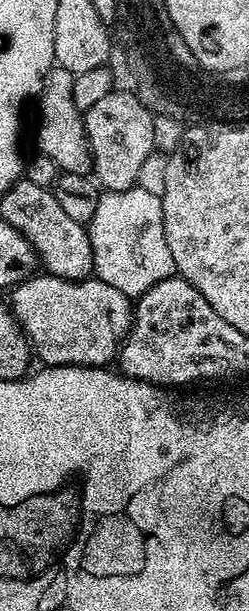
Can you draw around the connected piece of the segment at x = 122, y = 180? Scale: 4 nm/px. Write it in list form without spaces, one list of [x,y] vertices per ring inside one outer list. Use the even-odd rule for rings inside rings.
[[[113,90],[108,97],[96,101],[92,109],[84,112],[84,118],[93,178],[107,191],[128,190],[135,186],[140,177],[140,167],[155,152],[149,144],[145,111],[129,96]]]

